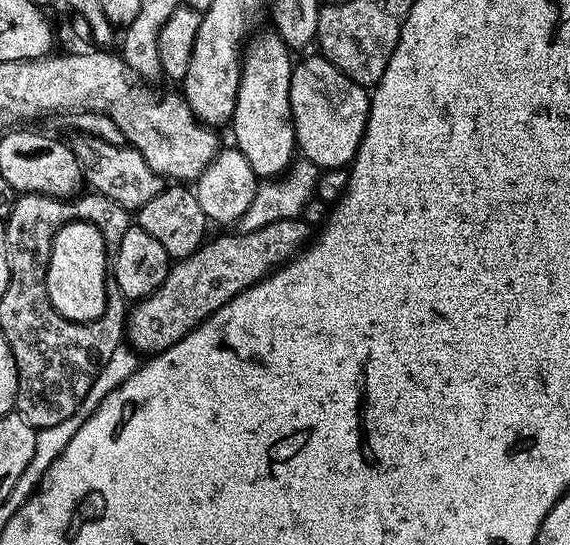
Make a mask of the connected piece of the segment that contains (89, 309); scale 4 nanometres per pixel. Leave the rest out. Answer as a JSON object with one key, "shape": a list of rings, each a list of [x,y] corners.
{"shape":[[[70,221],[58,229],[51,241],[50,261],[46,265],[46,293],[52,307],[63,317],[73,322],[96,321],[104,313],[107,302],[109,254],[100,229],[87,221]]]}

